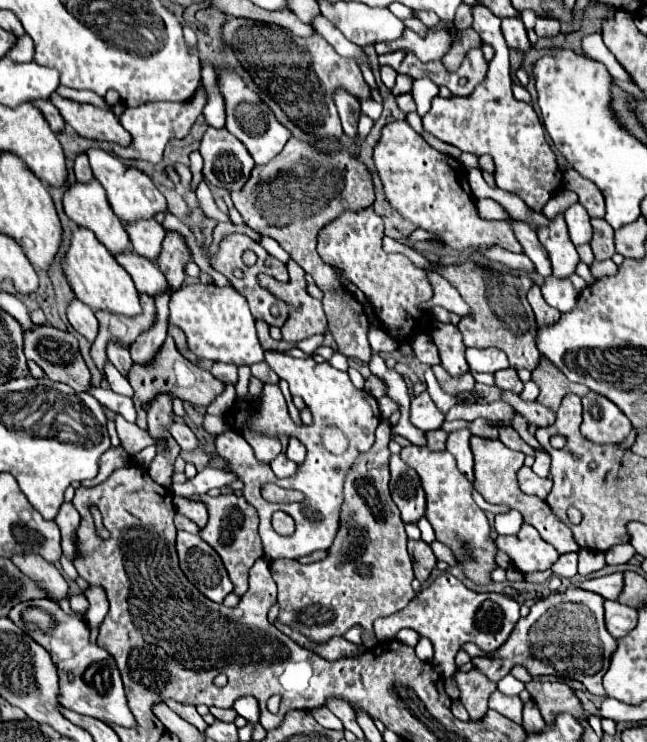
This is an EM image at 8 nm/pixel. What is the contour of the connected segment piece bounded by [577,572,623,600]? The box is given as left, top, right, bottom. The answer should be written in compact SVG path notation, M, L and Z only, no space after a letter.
M615 572L615 574L603 576L603 578L585 580L585 582L577 584L577 586L585 588L585 590L591 590L591 592L597 592L597 594L601 594L607 600L617 600L621 590L623 590L623 574Z

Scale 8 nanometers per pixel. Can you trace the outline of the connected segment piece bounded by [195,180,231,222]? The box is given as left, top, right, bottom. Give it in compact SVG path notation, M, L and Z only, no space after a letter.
M201 180L195 193L198 202L207 217L215 219L218 222L231 222L230 218L226 214L223 214L217 207L211 191L204 180Z

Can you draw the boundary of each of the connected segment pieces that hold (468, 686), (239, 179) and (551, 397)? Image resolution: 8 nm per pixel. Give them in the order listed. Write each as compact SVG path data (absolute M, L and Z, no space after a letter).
M473 668L471 672L457 670L453 674L453 680L459 686L459 692L461 692L459 700L467 708L469 718L471 720L481 720L489 710L489 706L487 706L489 694L497 690L497 684L487 680L477 668Z
M209 126L201 138L199 152L205 160L205 180L231 192L243 188L255 166L243 142L239 142L227 128L215 130Z
M543 358L537 364L537 368L531 372L531 382L535 382L539 386L537 402L547 406L553 412L559 408L563 396L577 394L583 398L583 394L589 394L587 386L569 382L567 376L557 366L551 366L551 362L547 362L547 358Z

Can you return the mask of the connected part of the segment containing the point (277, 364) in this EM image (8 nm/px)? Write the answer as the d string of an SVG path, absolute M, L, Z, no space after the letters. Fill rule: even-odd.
M265 350L265 362L271 366L271 370L289 382L289 390L293 396L301 396L307 404L307 408L313 414L311 426L297 426L291 422L285 398L277 384L265 384L263 392L257 398L255 412L251 416L251 424L255 430L263 430L263 434L271 436L293 436L307 448L307 458L299 466L297 474L293 478L279 480L267 464L261 464L251 454L249 444L241 444L241 434L235 430L227 430L217 436L215 446L219 456L229 460L231 470L239 476L241 482L245 482L243 496L245 500L259 512L259 536L263 540L265 554L269 558L301 558L315 550L329 550L331 542L339 530L339 510L343 506L343 478L347 470L351 468L351 462L363 452L367 452L373 446L375 440L375 428L381 420L377 400L367 394L365 390L357 390L349 374L343 370L333 368L329 362L317 364L313 358L301 360L293 358L287 352L279 350ZM273 482L281 488L299 490L305 494L303 502L295 504L271 504L263 500L261 486ZM275 510L287 512L295 520L295 534L293 536L279 536L271 526L271 514Z

